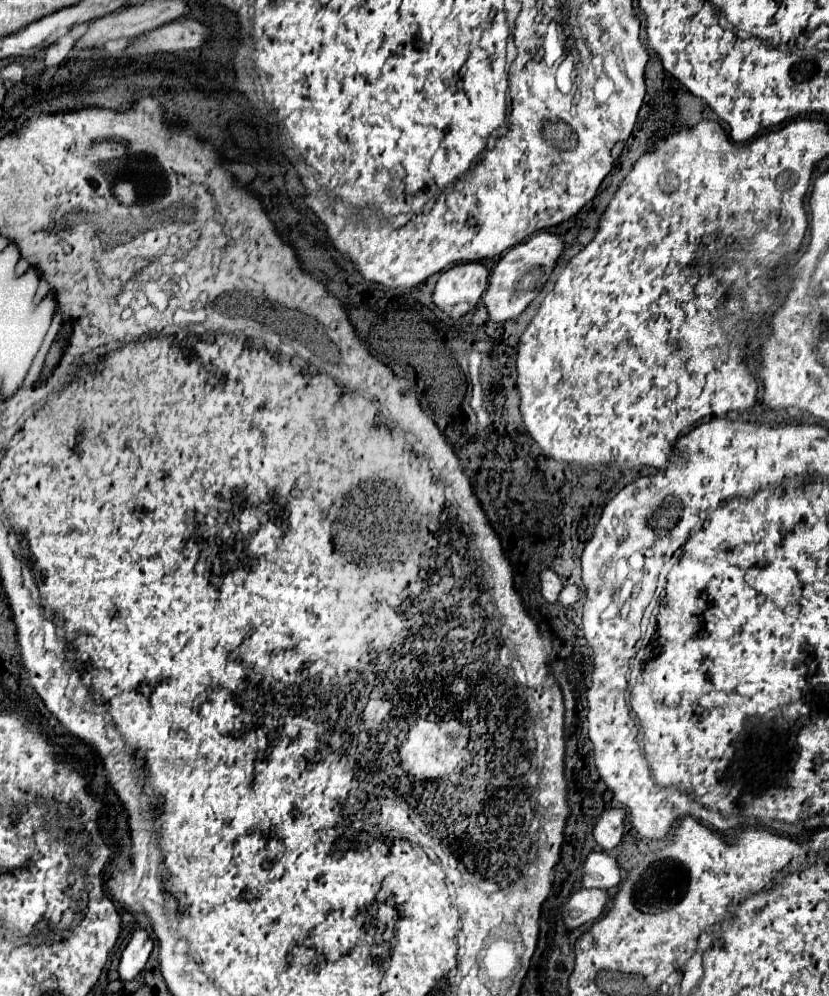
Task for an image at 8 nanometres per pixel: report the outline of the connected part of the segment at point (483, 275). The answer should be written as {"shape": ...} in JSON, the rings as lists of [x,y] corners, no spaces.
{"shape":[[[479,262],[457,264],[441,274],[435,284],[433,304],[449,318],[457,320],[477,306],[477,300],[485,292],[489,270]]]}

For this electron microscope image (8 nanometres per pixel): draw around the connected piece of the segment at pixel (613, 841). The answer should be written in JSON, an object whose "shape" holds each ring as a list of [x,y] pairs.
{"shape":[[[611,808],[603,810],[603,814],[597,818],[593,826],[593,836],[603,850],[613,850],[621,842],[625,816],[627,812],[623,808]]]}

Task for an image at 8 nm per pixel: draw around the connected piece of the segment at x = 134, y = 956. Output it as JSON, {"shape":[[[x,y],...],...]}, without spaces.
{"shape":[[[143,928],[135,930],[131,942],[123,950],[123,956],[119,962],[119,978],[133,980],[147,964],[151,952],[153,952],[153,940],[149,938],[147,930],[143,930]]]}

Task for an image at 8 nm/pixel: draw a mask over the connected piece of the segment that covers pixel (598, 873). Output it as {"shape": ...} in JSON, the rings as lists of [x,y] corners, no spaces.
{"shape":[[[591,852],[585,858],[581,888],[609,890],[619,886],[619,882],[621,882],[621,870],[613,856],[605,852]]]}

